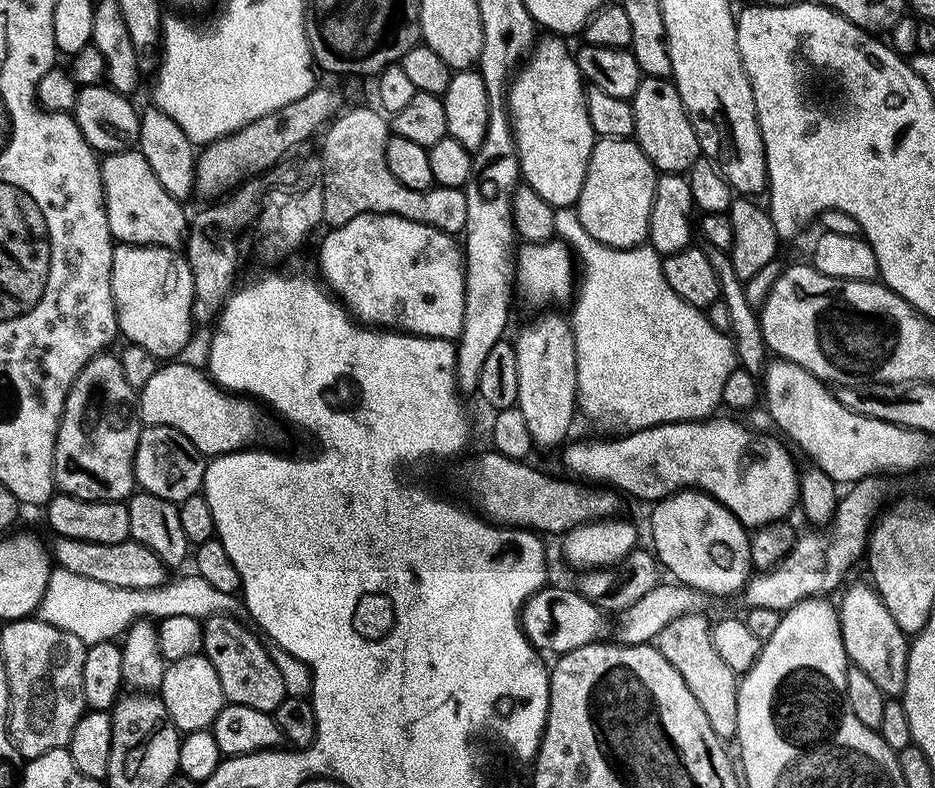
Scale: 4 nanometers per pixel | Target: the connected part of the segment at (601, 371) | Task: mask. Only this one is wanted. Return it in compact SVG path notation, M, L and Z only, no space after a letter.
M557 208L554 226L556 236L571 245L579 267L580 264L584 267L570 315L576 347L579 411L592 420L604 419L629 433L659 424L709 419L715 413L712 411L721 407L727 379L738 367L733 337L727 331L719 332L701 309L674 294L670 282L666 282L662 257L652 247L607 248L587 232L572 208Z

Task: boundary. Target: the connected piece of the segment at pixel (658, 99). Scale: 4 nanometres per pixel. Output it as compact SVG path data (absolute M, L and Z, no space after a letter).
M644 76L630 103L634 110L632 136L636 145L642 150L642 154L646 154L646 158L650 158L650 162L655 166L657 173L678 172L688 174L696 160L702 156L702 153L698 134L694 134L694 126L686 114L686 106L682 106L682 98L678 94L676 85L672 83L671 79L663 76Z

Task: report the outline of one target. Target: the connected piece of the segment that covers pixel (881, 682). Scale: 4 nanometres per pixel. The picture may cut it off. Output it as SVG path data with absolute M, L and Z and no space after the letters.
M852 584L848 589L845 587L841 600L838 600L840 637L844 643L844 652L855 667L870 674L874 686L883 690L885 697L896 698L903 693L906 682L910 640L898 622L894 622L890 610L886 610L875 589L865 584Z

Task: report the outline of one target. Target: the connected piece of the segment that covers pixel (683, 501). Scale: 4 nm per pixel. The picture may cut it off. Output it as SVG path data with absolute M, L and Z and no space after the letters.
M681 490L663 497L652 512L652 544L654 555L661 565L673 572L675 579L684 585L697 588L705 594L728 596L731 592L743 589L753 571L750 554L749 529L738 522L730 510L726 510L714 497L699 490Z

